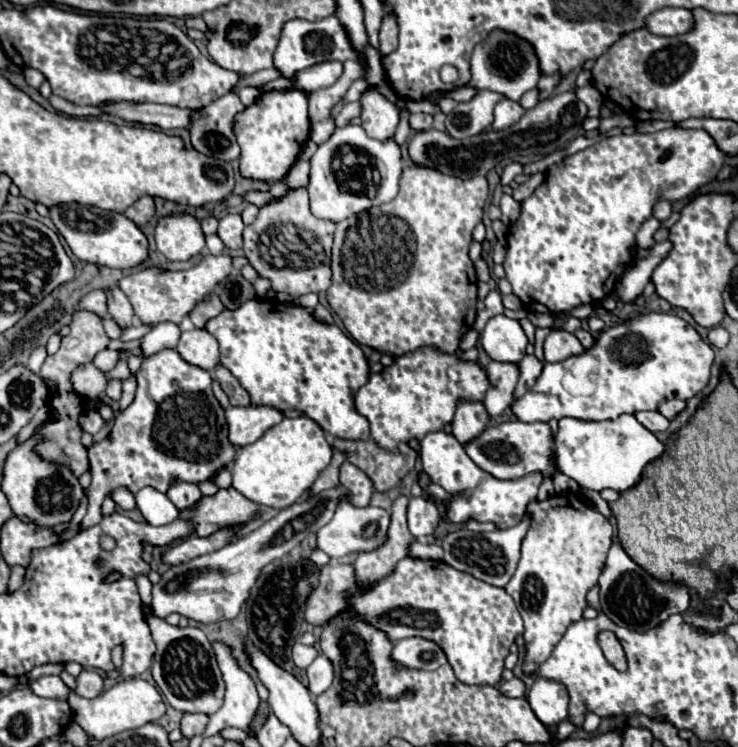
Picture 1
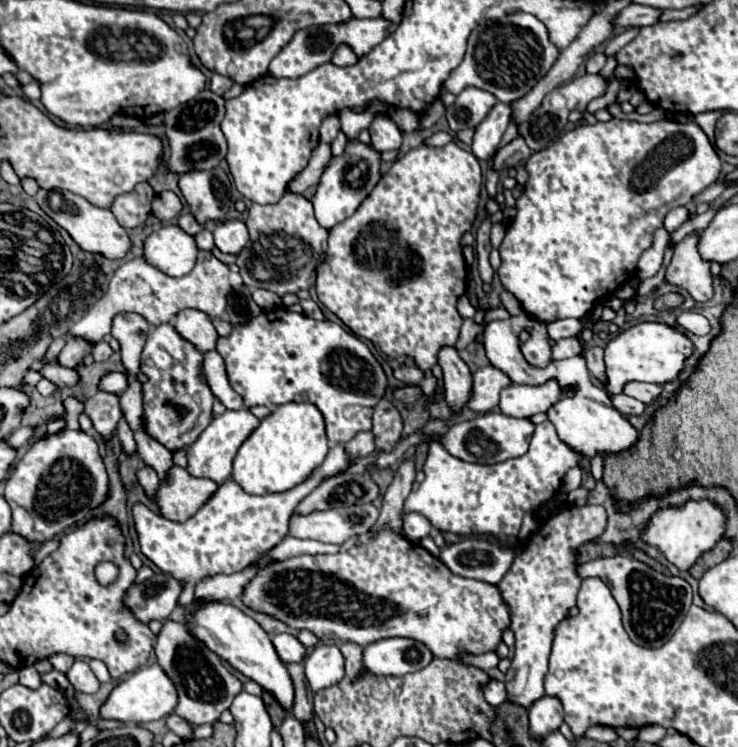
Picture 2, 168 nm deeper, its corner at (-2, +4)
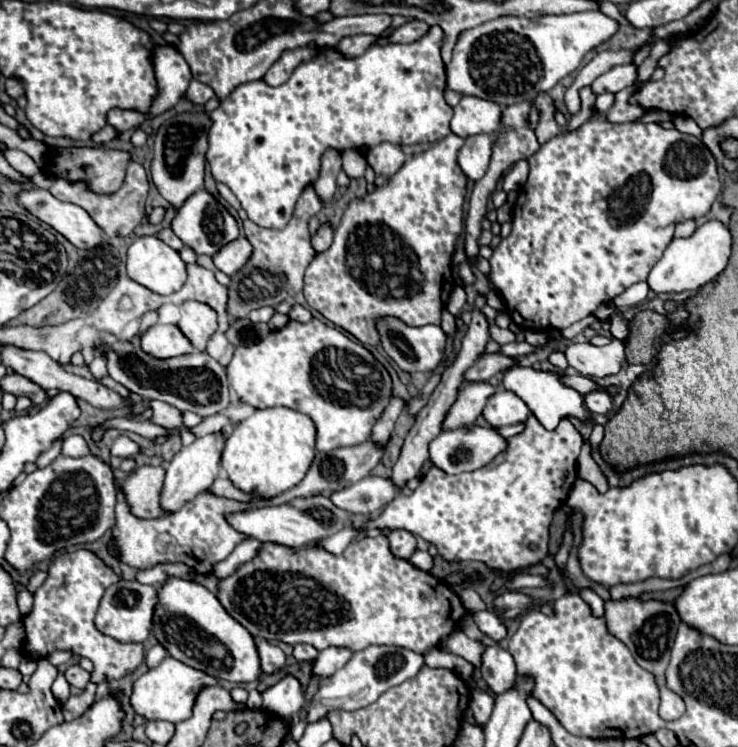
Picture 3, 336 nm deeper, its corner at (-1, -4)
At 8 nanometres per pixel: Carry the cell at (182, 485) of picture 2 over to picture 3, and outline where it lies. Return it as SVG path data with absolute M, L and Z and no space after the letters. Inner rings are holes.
M163 466L135 468L125 482L121 482L131 512L139 518L165 518L169 512L161 506L161 492L165 482Z

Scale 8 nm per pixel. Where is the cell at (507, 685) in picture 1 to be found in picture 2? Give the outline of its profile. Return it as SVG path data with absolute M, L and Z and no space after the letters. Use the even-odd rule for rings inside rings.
M490 680L490 682L484 686L484 700L488 700L488 704L492 704L494 708L498 708L498 706L506 700L506 688L504 688L504 682Z

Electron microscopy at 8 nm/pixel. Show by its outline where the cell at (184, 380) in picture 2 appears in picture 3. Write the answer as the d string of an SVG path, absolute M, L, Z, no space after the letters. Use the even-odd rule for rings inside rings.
M155 324L141 336L141 348L159 360L191 354L193 346L173 324Z

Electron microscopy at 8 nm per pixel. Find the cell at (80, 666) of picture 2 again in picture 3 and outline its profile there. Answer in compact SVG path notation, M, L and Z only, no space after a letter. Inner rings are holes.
M69 666L69 668L65 670L65 678L67 678L67 682L69 682L73 688L83 690L83 688L87 686L87 682L89 682L89 672L85 672L81 666Z

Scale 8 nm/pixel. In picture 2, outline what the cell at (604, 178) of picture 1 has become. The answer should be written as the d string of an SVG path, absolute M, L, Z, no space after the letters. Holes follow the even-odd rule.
M612 118L608 122L580 124L574 130L562 134L554 144L550 144L548 148L544 148L540 152L534 152L528 158L526 172L528 172L528 182L524 186L522 196L516 200L516 216L506 230L504 242L500 244L502 264L498 268L498 278L500 278L500 284L518 298L518 302L526 314L548 324L548 322L556 322L556 320L564 320L564 318L578 318L578 320L584 318L600 300L610 296L620 284L628 282L636 274L636 264L638 264L640 254L652 246L654 230L662 228L668 208L690 204L694 196L698 196L702 190L706 190L710 184L714 184L720 176L720 158L718 158L716 150L712 148L708 136L702 132L702 128L696 122L682 124L682 122L674 122L674 120L662 120L662 122L642 124L642 122L634 122L634 120Z

